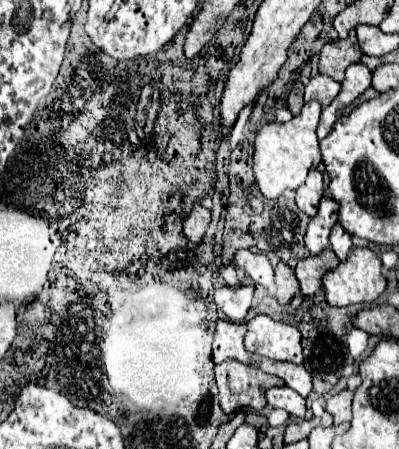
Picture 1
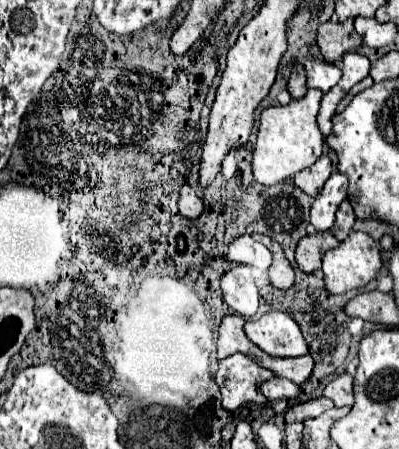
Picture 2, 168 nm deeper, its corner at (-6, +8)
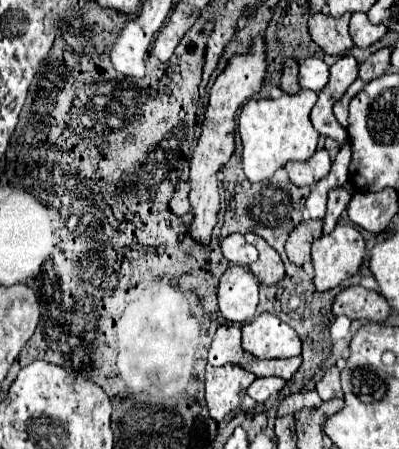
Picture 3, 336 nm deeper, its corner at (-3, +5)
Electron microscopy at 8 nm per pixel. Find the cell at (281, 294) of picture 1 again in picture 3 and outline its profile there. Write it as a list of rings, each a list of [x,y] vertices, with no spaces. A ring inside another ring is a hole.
[[[247,235],[247,241],[253,243],[259,251],[259,261],[251,263],[249,269],[251,273],[263,283],[263,285],[275,285],[277,281],[281,281],[285,277],[285,265],[279,257],[279,253],[265,243],[263,239],[259,239],[259,235]]]

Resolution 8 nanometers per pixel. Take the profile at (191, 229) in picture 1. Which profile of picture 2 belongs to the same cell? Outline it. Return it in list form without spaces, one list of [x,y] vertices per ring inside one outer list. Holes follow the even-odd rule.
[[[184,184],[180,188],[180,198],[178,198],[178,208],[180,214],[184,218],[198,218],[204,212],[204,204],[202,198],[198,196],[198,192],[194,188],[190,188],[188,184]]]

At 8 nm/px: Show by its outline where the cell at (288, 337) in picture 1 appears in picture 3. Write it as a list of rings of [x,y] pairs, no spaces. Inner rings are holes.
[[[261,313],[243,325],[243,349],[259,359],[283,359],[301,355],[299,335],[273,313]]]

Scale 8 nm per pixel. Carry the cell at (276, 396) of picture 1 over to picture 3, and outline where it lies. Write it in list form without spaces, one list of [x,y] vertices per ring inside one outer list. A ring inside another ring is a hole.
[[[263,377],[263,379],[255,379],[251,383],[251,387],[247,389],[247,395],[253,397],[257,403],[267,401],[273,393],[279,393],[283,387],[287,385],[285,379],[279,377]]]

